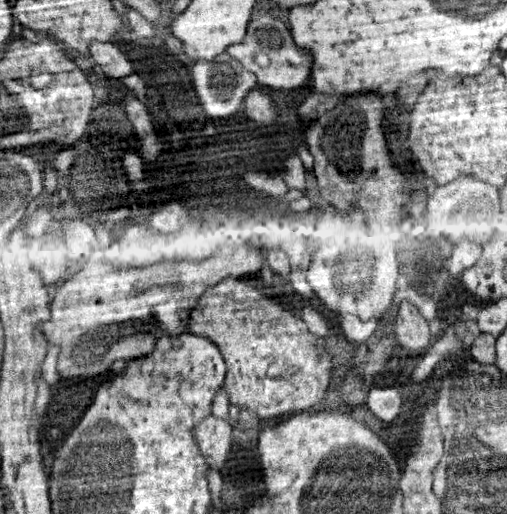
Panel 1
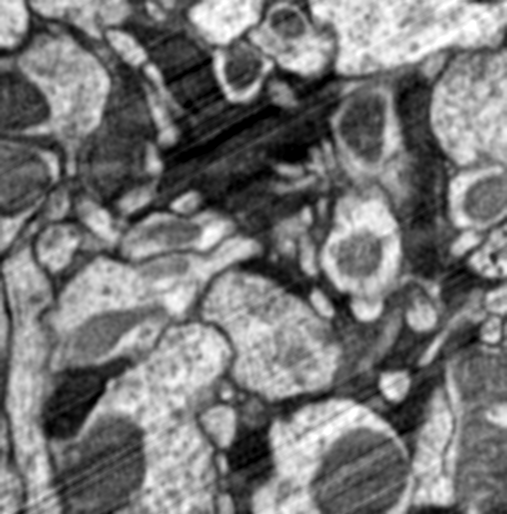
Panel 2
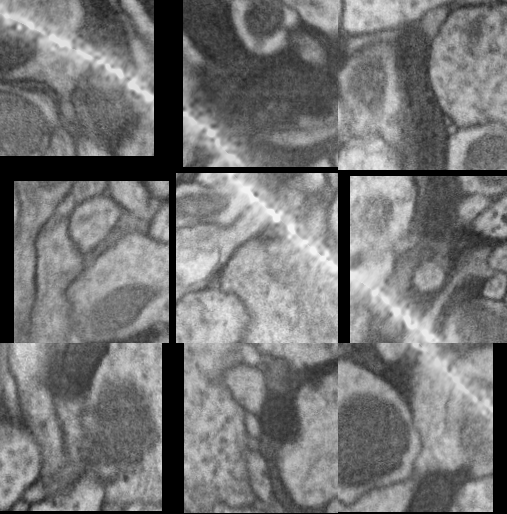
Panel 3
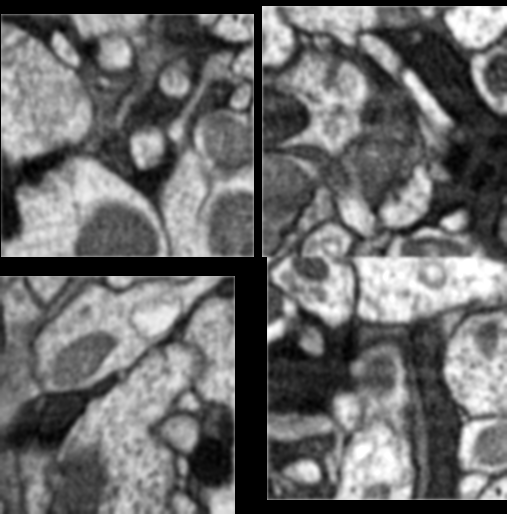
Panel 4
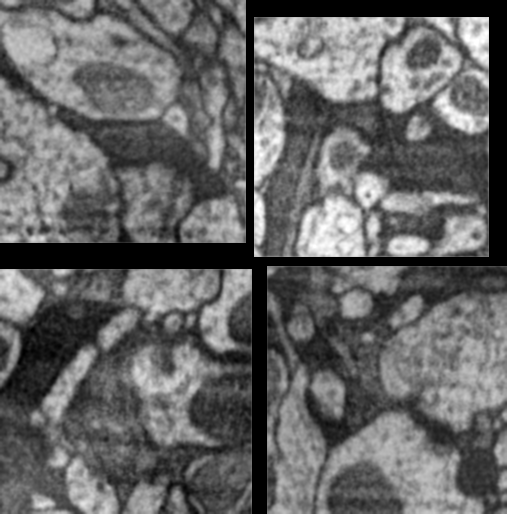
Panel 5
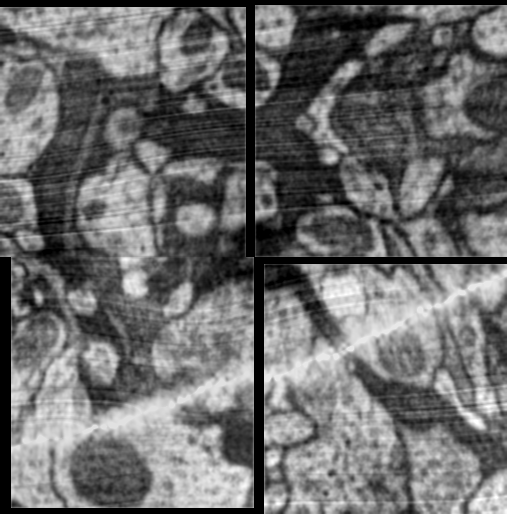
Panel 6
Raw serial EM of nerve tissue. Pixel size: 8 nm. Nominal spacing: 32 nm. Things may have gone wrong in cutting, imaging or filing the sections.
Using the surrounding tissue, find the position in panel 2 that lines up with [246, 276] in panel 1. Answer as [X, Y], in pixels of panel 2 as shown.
[253, 262]

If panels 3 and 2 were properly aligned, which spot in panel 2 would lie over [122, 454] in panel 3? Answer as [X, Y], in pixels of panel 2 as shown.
[107, 489]

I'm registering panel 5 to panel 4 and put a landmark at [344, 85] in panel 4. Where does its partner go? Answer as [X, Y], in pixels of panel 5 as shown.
[152, 369]

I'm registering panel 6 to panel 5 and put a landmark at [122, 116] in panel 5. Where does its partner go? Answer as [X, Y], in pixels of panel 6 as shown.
[403, 379]

